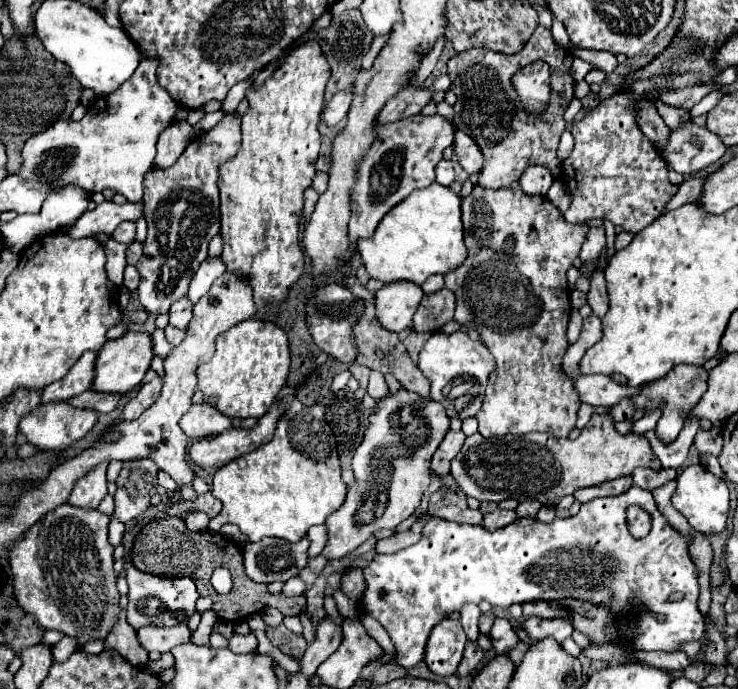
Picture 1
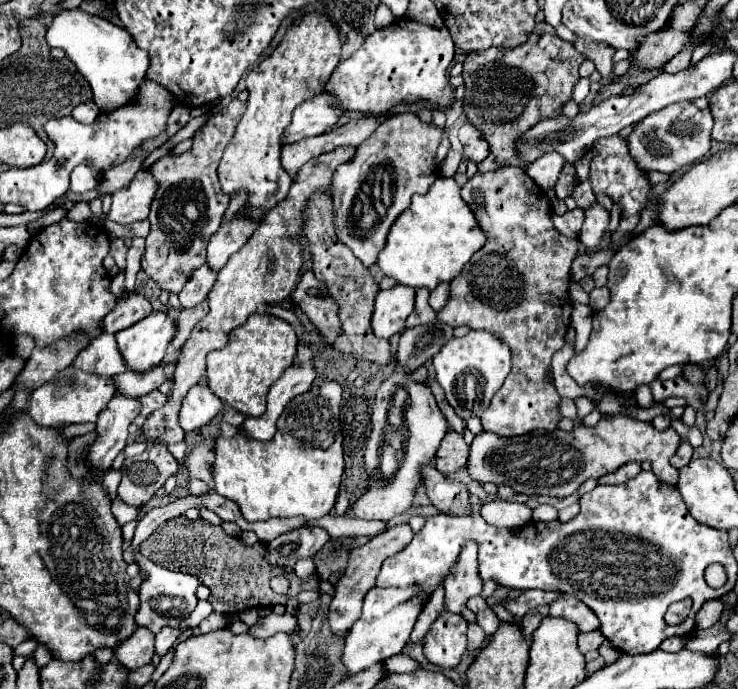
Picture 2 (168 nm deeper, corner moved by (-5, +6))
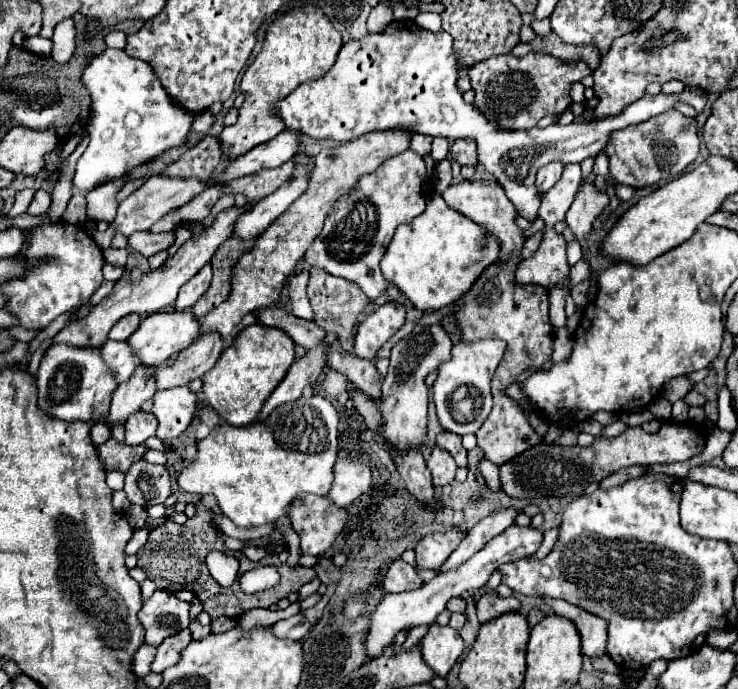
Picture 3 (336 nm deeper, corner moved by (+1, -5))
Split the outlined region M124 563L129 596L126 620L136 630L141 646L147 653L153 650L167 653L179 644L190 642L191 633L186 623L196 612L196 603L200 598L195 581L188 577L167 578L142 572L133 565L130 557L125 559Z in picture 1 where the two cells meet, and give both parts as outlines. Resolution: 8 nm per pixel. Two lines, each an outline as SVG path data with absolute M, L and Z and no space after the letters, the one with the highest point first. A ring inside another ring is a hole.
M130 557L124 560L125 578L128 584L129 606L126 609L126 620L136 631L149 625L159 627L172 627L186 624L188 619L196 612L196 603L200 598L195 581L188 577L167 578L154 576L142 572Z
M186 624L159 627L149 625L136 631L139 643L147 650L147 653L156 650L157 652L167 653L173 647L190 642L190 630Z

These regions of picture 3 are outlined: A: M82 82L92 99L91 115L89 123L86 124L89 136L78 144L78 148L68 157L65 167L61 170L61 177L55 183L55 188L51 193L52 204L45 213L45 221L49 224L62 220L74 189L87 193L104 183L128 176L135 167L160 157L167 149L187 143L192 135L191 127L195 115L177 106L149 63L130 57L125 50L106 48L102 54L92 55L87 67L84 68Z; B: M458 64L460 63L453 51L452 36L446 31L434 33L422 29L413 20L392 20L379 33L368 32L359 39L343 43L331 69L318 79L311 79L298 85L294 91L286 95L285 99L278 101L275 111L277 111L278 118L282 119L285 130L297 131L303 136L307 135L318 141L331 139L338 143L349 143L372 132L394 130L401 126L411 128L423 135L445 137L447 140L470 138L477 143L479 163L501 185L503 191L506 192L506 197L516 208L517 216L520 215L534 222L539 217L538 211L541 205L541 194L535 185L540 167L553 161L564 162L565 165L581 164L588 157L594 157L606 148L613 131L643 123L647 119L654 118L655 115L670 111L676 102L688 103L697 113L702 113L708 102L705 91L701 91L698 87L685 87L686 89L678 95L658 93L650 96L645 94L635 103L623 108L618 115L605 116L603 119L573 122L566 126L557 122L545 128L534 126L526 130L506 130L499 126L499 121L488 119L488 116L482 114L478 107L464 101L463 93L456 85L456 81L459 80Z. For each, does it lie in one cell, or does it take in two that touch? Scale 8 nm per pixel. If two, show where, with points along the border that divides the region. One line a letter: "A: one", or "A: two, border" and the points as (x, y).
A: two, border (88, 137), (87, 145), (75, 163), (72, 177), (74, 188)
B: one

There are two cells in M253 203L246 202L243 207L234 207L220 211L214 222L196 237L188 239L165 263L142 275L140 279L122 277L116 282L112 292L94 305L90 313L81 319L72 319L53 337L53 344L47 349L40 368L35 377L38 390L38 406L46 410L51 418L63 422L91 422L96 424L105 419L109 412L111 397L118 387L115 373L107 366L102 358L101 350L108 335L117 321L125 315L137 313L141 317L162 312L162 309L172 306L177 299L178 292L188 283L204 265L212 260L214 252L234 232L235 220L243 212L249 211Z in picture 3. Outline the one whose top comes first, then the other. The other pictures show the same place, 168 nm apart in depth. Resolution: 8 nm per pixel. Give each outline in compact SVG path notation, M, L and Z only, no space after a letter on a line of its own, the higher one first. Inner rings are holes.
M246 202L243 207L238 207L235 204L234 207L220 211L212 225L206 227L198 236L184 242L172 257L166 259L165 263L161 265L162 267L142 275L136 281L128 275L122 277L120 281L116 282L112 292L100 303L94 305L88 315L77 320L73 318L71 323L62 328L53 337L53 344L67 344L74 347L103 346L104 342L108 340L108 335L114 324L125 315L137 313L139 316L145 317L149 314L162 312L162 309L166 309L168 305L172 306L177 299L180 288L188 283L204 265L210 263L219 245L232 237L231 232L234 232L235 220L238 216L243 215L243 212L249 211L251 206L253 203Z
M52 344L47 349L35 377L38 390L38 406L51 418L63 422L91 422L105 419L111 397L118 387L115 373L107 366L101 354L102 346L74 347Z

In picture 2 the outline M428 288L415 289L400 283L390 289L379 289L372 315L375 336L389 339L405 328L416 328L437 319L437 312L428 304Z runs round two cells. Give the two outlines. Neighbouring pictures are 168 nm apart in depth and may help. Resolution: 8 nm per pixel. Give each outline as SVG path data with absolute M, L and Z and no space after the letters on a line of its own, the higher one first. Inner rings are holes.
M400 283L390 289L379 289L372 315L375 336L389 339L405 329L405 322L415 307L416 289Z
M428 288L416 289L414 313L406 319L405 328L416 328L430 324L437 319L437 312L428 304L430 291Z

